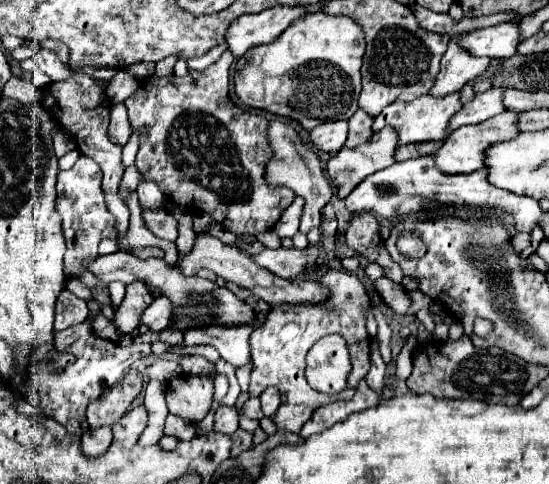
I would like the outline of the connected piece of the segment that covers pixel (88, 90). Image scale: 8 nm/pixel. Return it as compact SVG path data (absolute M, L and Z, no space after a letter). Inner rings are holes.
M74 73L70 79L66 81L58 81L58 83L50 83L44 91L44 107L52 109L53 116L58 119L76 139L78 139L78 149L92 157L104 173L102 179L102 189L106 195L106 205L108 211L116 217L116 231L118 237L124 239L128 233L128 223L130 223L130 211L126 207L126 203L120 197L120 181L122 181L122 173L124 173L124 165L122 165L122 147L114 145L108 137L108 113L110 113L110 103L102 91L104 81L92 79L84 73Z

